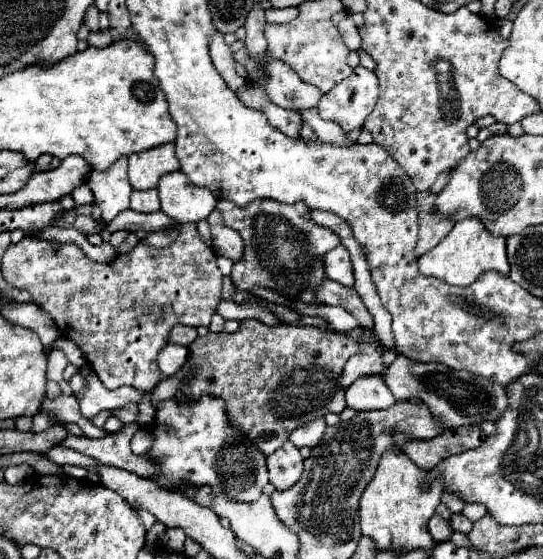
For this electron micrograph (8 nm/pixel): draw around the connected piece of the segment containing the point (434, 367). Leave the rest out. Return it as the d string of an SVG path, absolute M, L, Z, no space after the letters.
M397 356L389 370L401 370L401 382L393 380L389 384L395 400L409 400L417 396L421 402L427 404L435 418L449 422L449 430L455 430L459 426L475 426L485 420L497 422L509 406L505 386L471 376L469 372L457 372L441 364L421 364L403 356Z

